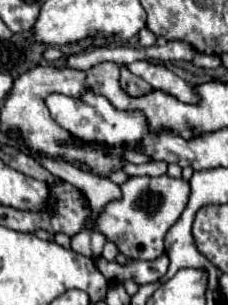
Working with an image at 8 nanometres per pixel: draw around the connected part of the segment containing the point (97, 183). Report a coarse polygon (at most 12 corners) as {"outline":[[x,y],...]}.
{"outline":[[35,157],[55,177],[87,195],[93,219],[121,187],[65,161]]}

